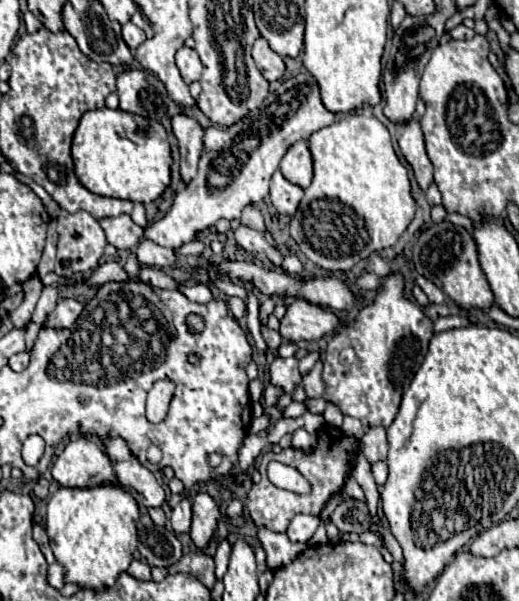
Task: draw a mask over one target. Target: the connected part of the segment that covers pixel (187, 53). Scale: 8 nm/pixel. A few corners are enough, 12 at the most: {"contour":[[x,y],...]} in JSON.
{"contour":[[181,47],[175,63],[187,85],[201,79],[199,55]]}

